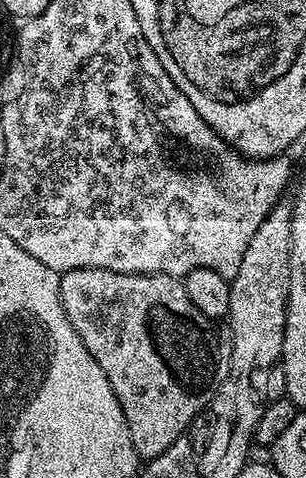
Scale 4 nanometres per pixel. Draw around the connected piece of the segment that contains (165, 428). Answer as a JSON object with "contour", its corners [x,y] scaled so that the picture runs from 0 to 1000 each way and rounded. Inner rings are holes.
{"contour":[[[245,563],[196,573],[196,623],[229,684],[255,692],[281,734],[307,743],[320,768],[346,776],[359,810],[373,810],[399,868],[412,868],[412,893],[425,893],[425,927],[438,927],[444,954],[493,960],[529,952],[569,918],[627,891],[627,879],[693,841],[712,810],[725,810],[752,776],[755,703],[621,634],[621,617],[608,617],[578,582],[526,571]]]}

